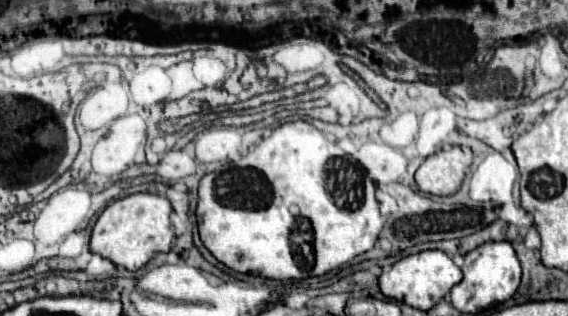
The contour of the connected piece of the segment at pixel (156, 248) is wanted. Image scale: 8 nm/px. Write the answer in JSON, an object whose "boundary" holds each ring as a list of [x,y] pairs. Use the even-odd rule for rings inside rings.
{"boundary":[[[131,194],[119,200],[113,200],[97,218],[91,234],[91,252],[107,258],[115,266],[123,266],[127,270],[139,270],[151,258],[161,252],[169,252],[175,240],[175,232],[171,228],[171,204],[167,198],[157,194]]]}

